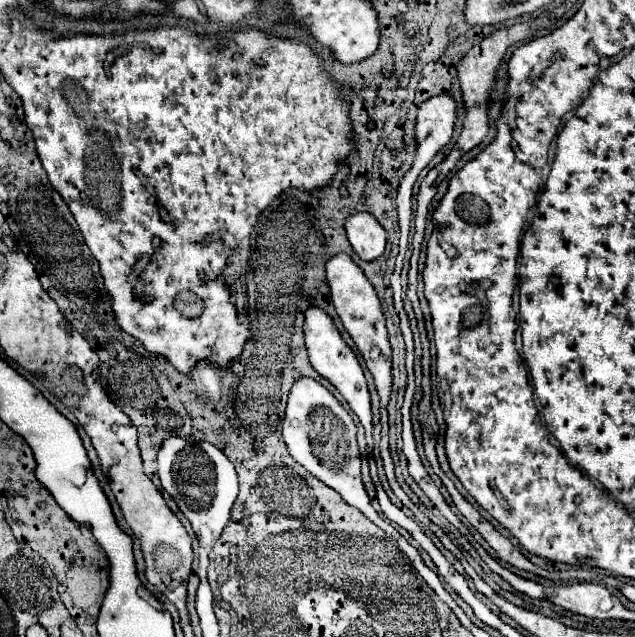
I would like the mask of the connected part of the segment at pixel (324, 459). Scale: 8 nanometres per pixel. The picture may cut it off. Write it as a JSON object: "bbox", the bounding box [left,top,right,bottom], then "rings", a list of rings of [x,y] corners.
{"bbox":[282,377,424,567],"rings":[[[300,377],[294,381],[290,397],[288,397],[288,405],[286,405],[282,435],[284,435],[290,455],[302,467],[306,467],[322,483],[332,487],[348,505],[362,511],[386,535],[396,539],[400,549],[406,553],[406,557],[412,561],[414,567],[418,567],[418,563],[424,563],[418,549],[412,543],[408,543],[394,529],[394,525],[384,521],[370,505],[370,497],[366,495],[362,477],[360,477],[360,453],[358,453],[358,445],[356,445],[356,425],[354,425],[352,417],[348,415],[348,411],[338,403],[338,399],[324,385],[320,385],[316,379]]]}

